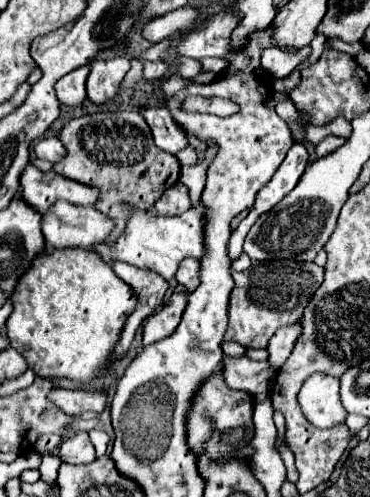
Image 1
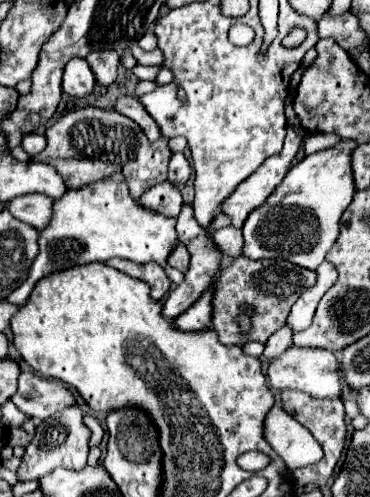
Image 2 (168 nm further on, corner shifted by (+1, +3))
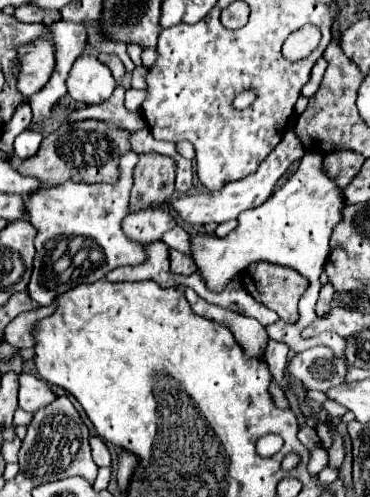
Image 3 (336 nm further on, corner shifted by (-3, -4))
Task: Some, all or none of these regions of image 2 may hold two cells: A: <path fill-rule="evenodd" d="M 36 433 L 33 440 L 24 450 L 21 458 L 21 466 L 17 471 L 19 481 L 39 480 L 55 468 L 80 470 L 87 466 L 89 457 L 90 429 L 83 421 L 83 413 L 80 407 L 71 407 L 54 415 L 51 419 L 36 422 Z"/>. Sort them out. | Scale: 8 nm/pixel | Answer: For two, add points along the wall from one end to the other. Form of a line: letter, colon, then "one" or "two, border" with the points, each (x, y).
A: one

